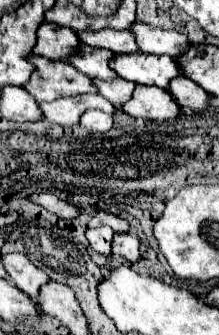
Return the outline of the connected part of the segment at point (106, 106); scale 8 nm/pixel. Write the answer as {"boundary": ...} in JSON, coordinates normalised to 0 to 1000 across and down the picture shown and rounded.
{"boundary":[[[347,284],[347,290],[283,290],[237,307],[183,307],[192,355],[228,367],[265,367],[292,379],[347,373],[365,361],[365,343],[402,325],[457,325],[502,343],[530,337],[530,319],[493,307],[493,296],[466,296],[466,284]]]}

